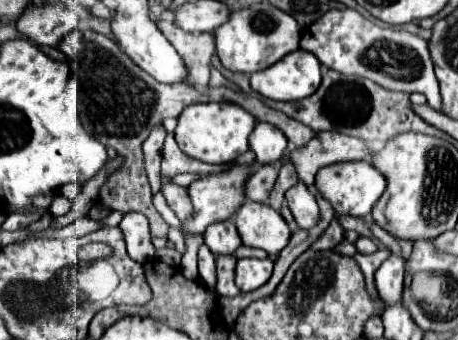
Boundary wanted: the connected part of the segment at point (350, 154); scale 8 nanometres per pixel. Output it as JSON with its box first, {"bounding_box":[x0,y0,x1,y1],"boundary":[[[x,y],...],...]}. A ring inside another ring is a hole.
{"bounding_box":[279,131,371,189],"boundary":[[[319,131],[303,147],[289,149],[287,155],[279,163],[289,159],[291,165],[295,167],[295,171],[299,173],[299,179],[309,189],[313,189],[315,173],[321,167],[331,165],[331,163],[341,163],[341,161],[369,159],[369,157],[371,157],[371,153],[361,139],[347,137],[347,135],[335,133],[335,131]]]}

